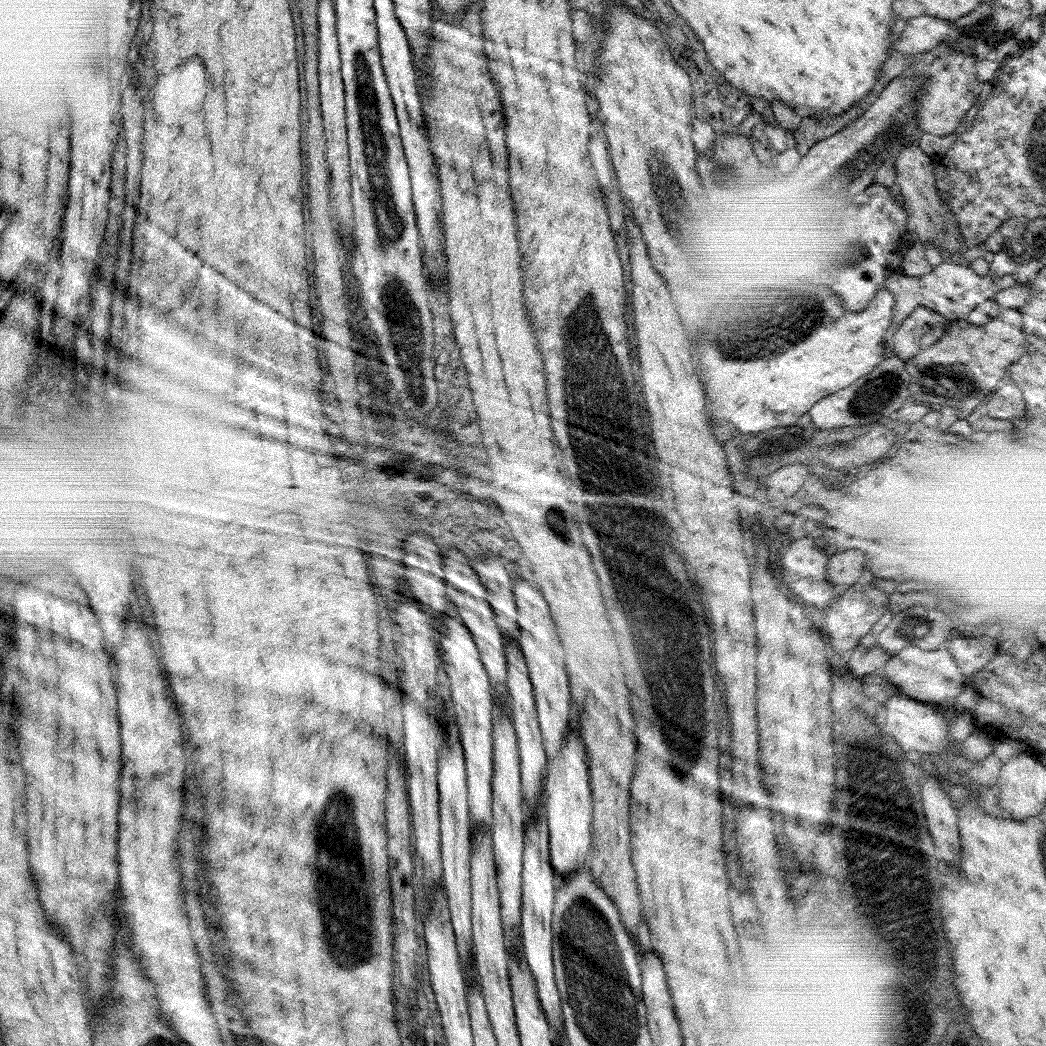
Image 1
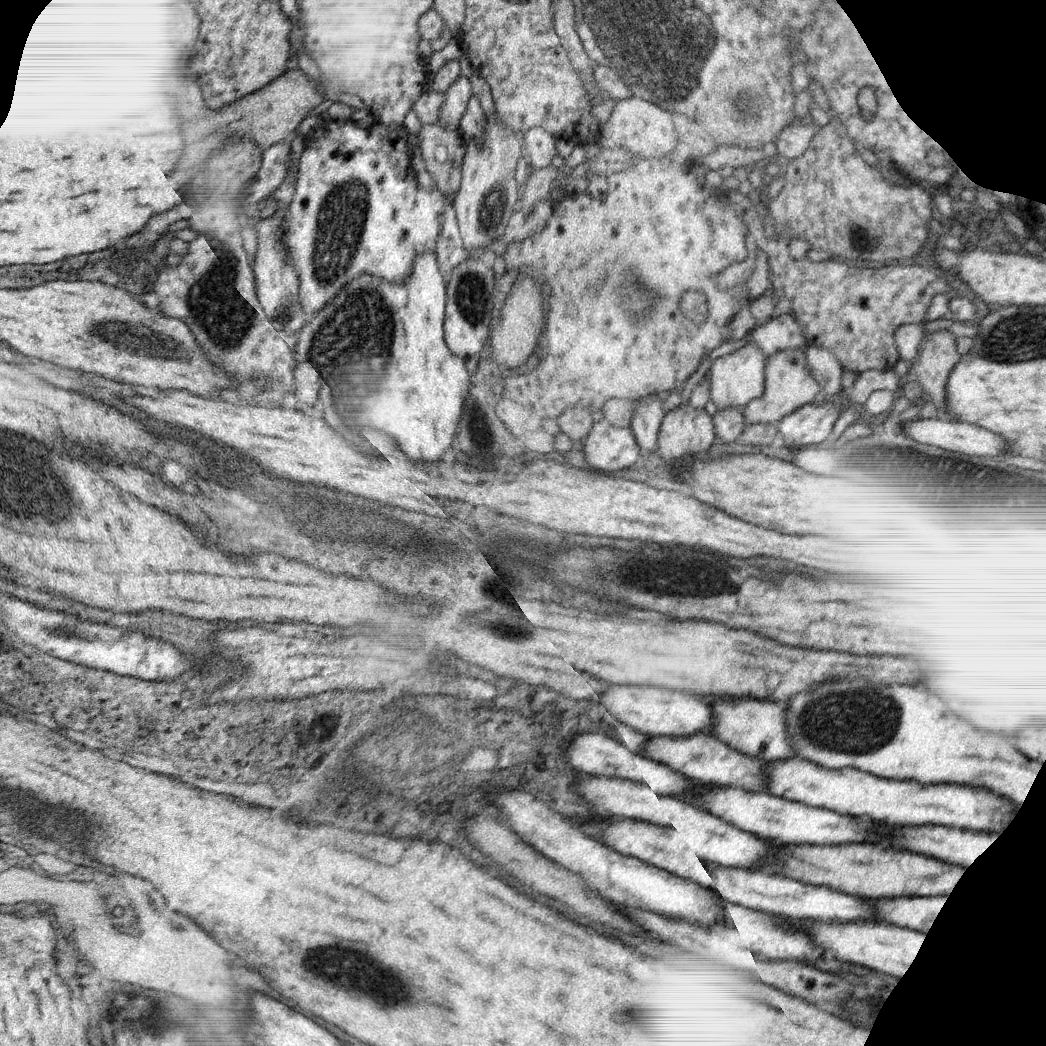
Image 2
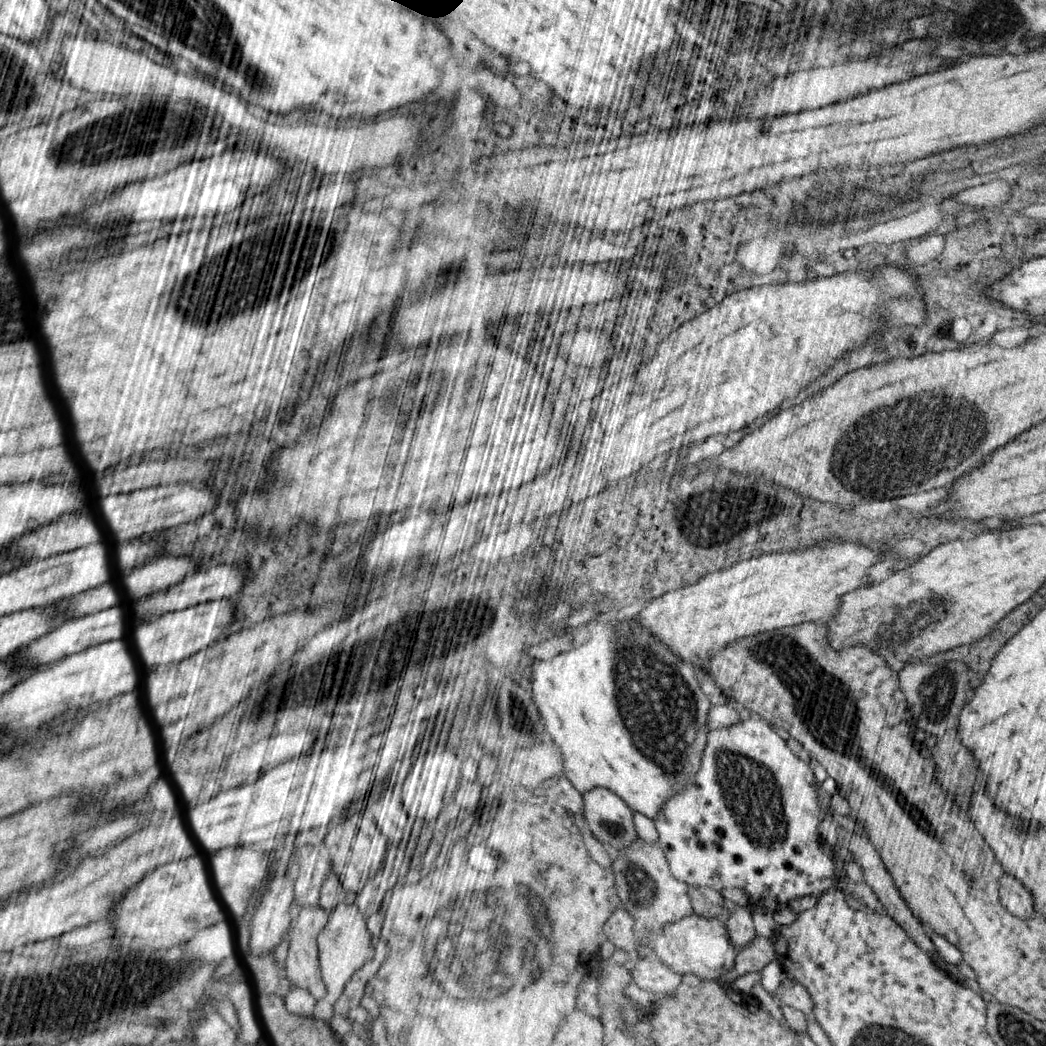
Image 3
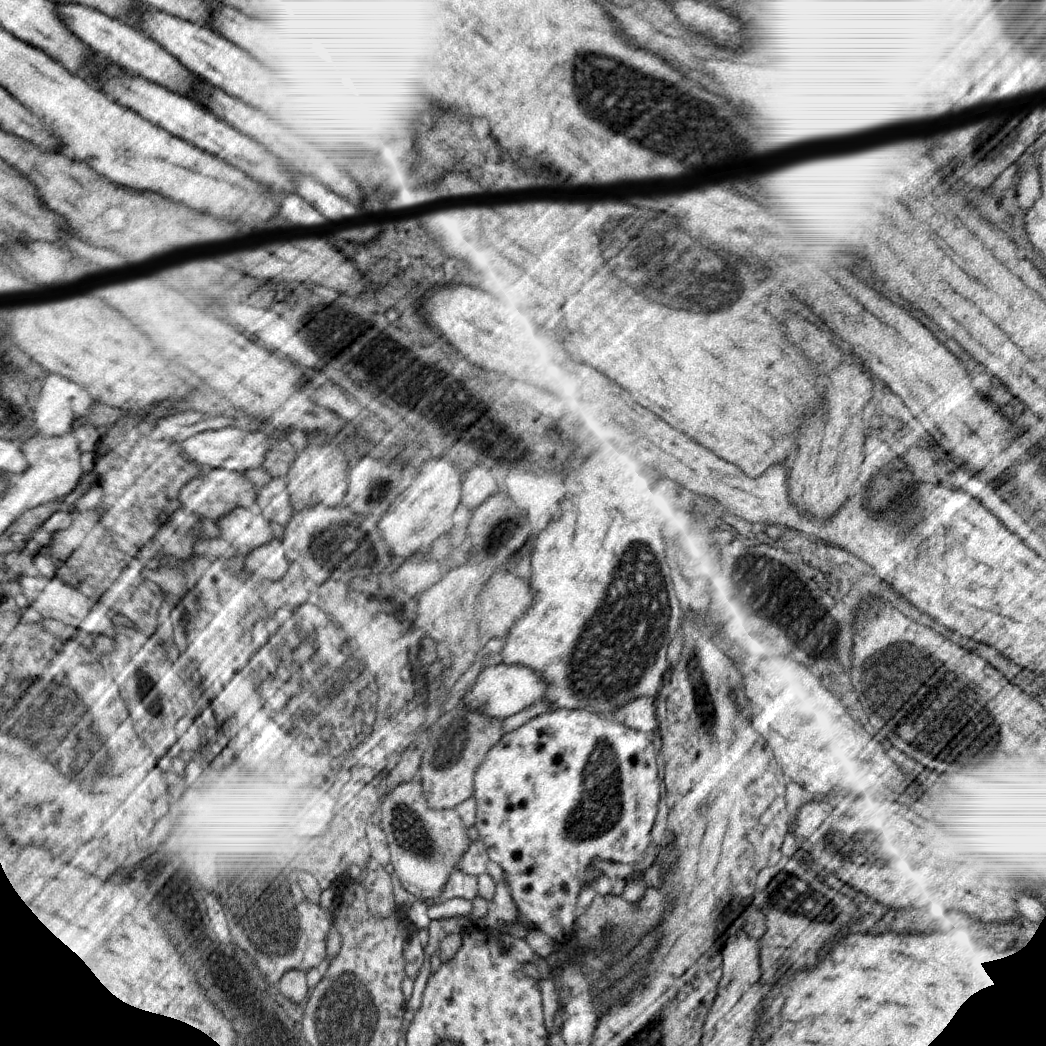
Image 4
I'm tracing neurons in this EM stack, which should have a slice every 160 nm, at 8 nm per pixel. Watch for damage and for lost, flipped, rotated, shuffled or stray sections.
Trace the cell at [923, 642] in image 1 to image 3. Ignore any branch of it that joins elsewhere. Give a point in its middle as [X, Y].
[343, 944]

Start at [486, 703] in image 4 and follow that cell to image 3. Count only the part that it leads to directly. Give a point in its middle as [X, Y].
[610, 818]

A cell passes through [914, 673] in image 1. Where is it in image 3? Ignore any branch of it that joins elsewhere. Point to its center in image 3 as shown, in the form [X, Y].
[300, 968]

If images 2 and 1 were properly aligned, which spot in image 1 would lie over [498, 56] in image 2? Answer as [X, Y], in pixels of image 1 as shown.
[1035, 320]

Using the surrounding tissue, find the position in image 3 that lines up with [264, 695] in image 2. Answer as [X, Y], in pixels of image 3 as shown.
[595, 403]

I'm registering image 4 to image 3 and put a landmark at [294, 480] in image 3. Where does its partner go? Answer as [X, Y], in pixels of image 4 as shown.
[531, 228]

